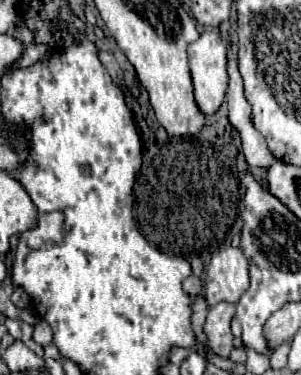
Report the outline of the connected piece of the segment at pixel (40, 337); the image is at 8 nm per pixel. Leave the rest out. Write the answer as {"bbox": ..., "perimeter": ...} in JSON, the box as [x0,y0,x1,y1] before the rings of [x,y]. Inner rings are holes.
{"bbox":[34,321,52,347],"perimeter":[[[40,321],[36,327],[34,327],[34,341],[40,343],[42,347],[50,345],[52,343],[52,329],[46,321]]]}

